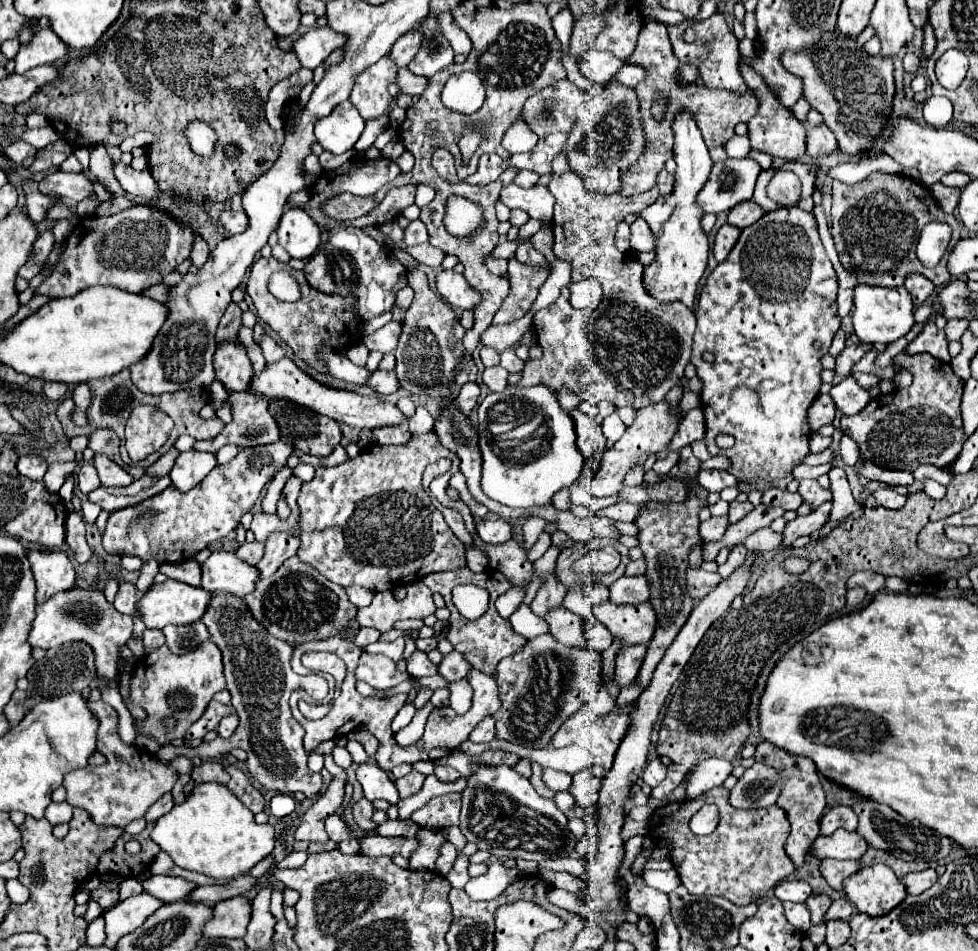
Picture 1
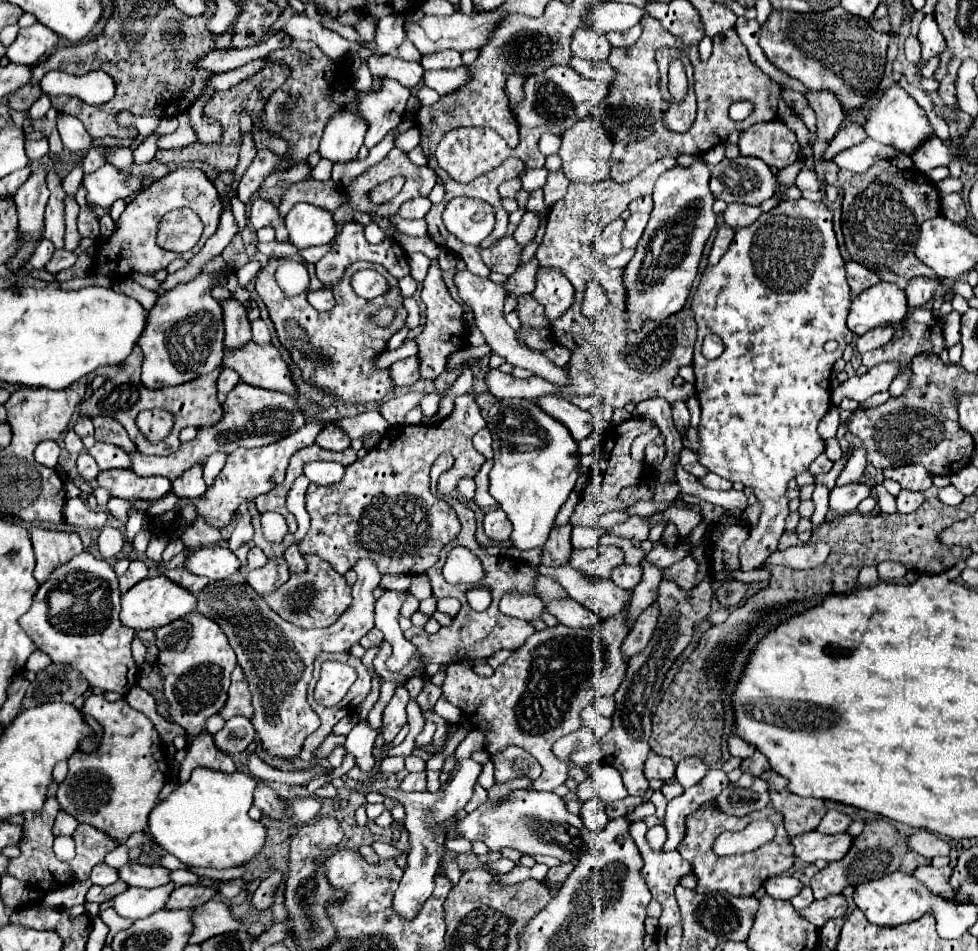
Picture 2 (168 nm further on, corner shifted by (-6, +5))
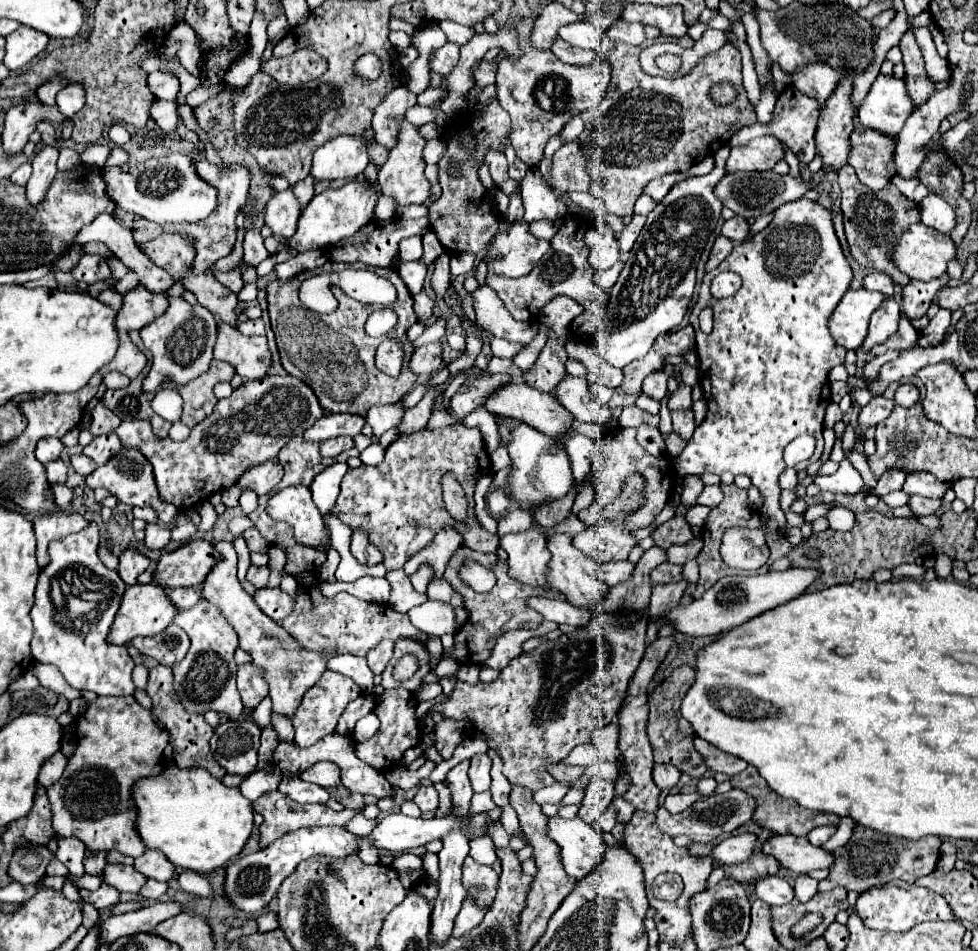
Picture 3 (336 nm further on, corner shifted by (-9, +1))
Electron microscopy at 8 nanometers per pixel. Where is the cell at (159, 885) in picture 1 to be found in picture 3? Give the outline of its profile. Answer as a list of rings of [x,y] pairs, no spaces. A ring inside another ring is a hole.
[[[107,864],[105,870],[101,872],[101,878],[117,888],[119,892],[139,892],[139,888],[145,884],[145,876],[139,874],[133,866],[123,866],[123,864]]]

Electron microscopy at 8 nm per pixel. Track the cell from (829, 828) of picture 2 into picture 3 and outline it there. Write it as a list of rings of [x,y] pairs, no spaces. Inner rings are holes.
[[[817,826],[817,828],[813,828],[813,830],[807,834],[807,840],[809,840],[811,844],[815,844],[815,846],[821,846],[821,844],[825,844],[825,842],[831,838],[833,832],[835,832],[833,826]]]

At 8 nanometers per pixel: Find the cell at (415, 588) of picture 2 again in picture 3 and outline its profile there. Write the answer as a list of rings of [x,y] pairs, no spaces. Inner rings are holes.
[[[445,526],[435,540],[431,540],[423,550],[419,550],[413,560],[409,560],[409,564],[403,566],[405,574],[413,574],[423,562],[431,564],[435,570],[435,578],[441,578],[441,574],[445,572],[447,562],[451,560],[453,552],[463,544],[463,534],[459,530],[455,530],[453,526]]]

